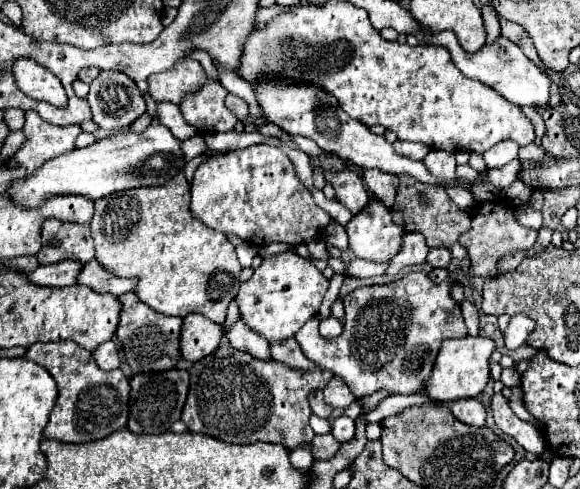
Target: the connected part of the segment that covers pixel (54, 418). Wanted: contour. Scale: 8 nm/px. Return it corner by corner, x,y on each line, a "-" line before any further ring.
38,342
28,348
26,358
46,368
58,384
58,398
44,428
46,438
80,444
106,438
106,434
126,426
130,384
122,370
100,370
92,358
92,352
82,350
76,342

